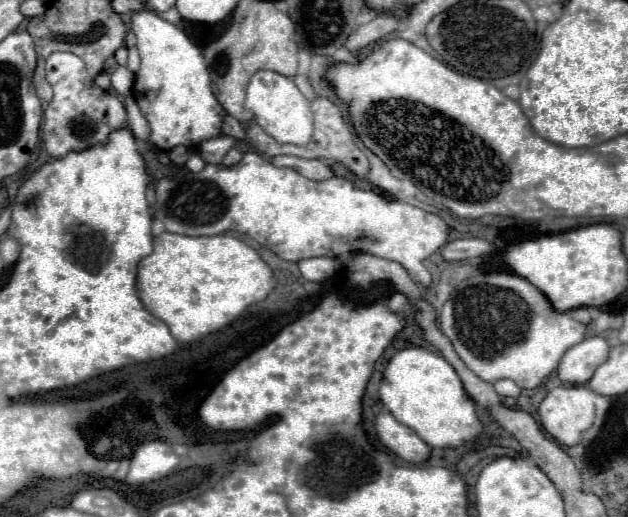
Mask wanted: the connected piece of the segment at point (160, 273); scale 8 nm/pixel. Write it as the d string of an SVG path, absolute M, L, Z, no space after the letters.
M165 231L153 239L153 245L153 253L139 263L137 291L147 311L159 317L181 343L195 343L221 331L277 285L259 253L231 235L187 237Z

